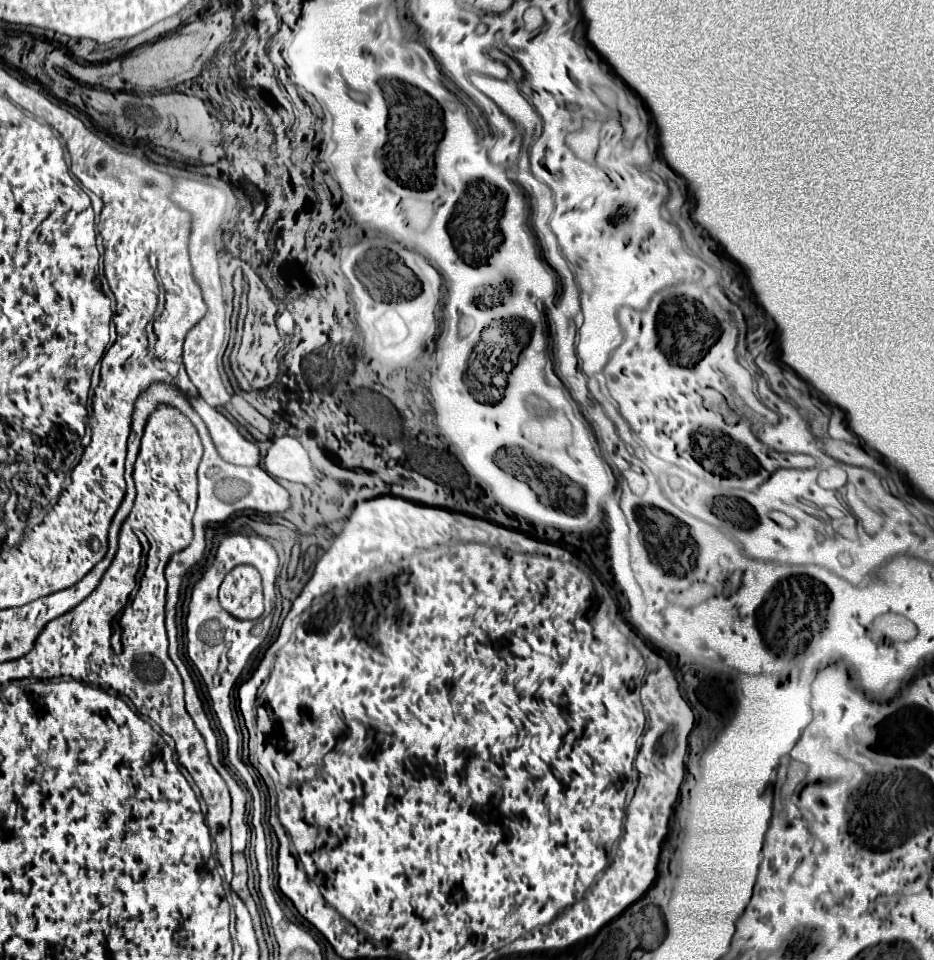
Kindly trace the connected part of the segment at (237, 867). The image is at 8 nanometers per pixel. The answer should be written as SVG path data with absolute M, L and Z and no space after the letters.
M234 854L232 856L232 862L234 862L234 878L232 878L232 890L244 900L244 904L248 906L250 910L250 916L254 920L254 928L256 928L256 936L260 940L262 936L262 926L260 926L260 916L258 916L258 910L256 910L256 904L254 904L254 898L250 896L250 890L246 886L246 880L248 880L248 874L246 874L246 858L244 854Z

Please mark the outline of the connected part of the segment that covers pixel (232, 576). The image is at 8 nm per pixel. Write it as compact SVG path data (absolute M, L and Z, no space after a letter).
M236 566L220 586L222 608L238 620L256 620L264 612L260 572L254 566Z

